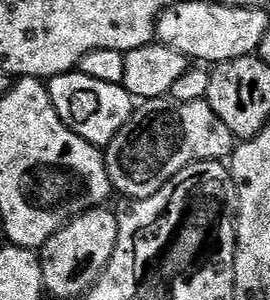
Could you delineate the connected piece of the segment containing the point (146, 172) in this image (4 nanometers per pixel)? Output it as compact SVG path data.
M162 98L138 103L133 109L133 116L123 126L123 130L119 130L119 134L115 134L115 138L110 144L104 145L103 151L107 174L110 182L113 183L114 193L118 197L121 195L121 198L142 200L151 198L163 185L171 182L171 178L175 178L175 174L179 174L195 162L200 160L224 161L232 153L234 147L235 138L231 134L231 130L227 130L227 126L223 126L223 122L219 122L219 118L215 114L215 110L211 110L208 100L201 99L179 104L169 98Z

